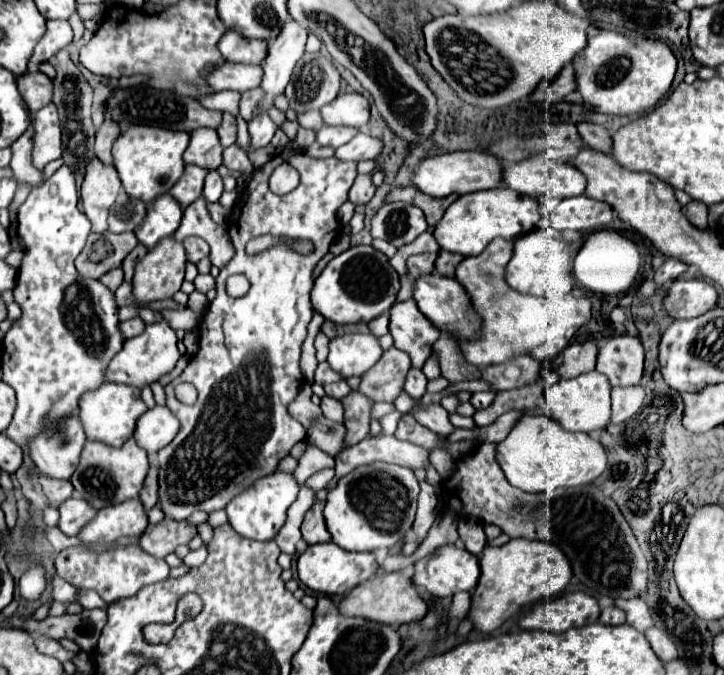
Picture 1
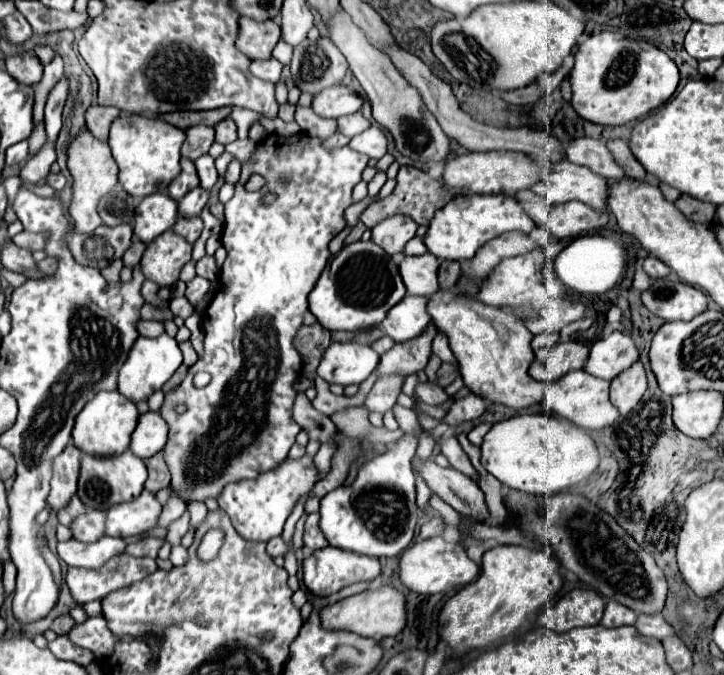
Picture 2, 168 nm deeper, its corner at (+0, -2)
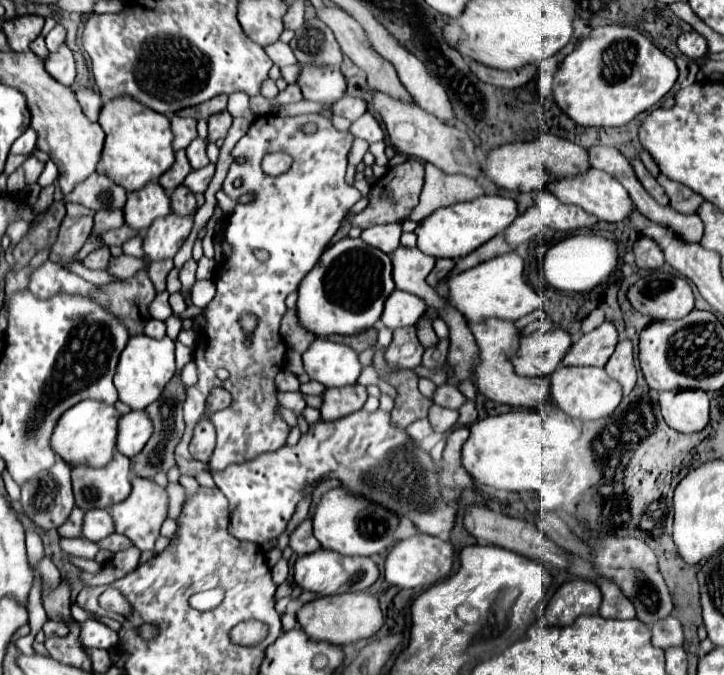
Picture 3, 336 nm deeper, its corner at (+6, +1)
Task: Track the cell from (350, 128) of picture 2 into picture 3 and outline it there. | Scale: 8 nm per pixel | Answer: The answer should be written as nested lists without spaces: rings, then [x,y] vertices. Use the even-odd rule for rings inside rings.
[[[345,96],[331,110],[333,110],[333,114],[343,116],[343,118],[347,118],[347,120],[353,122],[353,120],[357,120],[359,116],[363,116],[367,112],[367,102],[365,100],[359,100],[359,98]]]

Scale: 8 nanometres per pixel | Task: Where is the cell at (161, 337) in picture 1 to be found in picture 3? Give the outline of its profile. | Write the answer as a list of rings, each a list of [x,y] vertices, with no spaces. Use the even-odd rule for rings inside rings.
[[[139,334],[131,336],[125,350],[121,352],[113,380],[119,392],[119,400],[129,404],[133,410],[143,410],[161,396],[165,384],[173,378],[173,374],[175,374],[175,342],[169,336],[165,336],[163,340],[155,340]]]

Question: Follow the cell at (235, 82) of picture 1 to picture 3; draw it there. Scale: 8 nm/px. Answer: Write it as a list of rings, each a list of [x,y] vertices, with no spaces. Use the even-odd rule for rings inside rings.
[[[275,42],[275,44],[269,46],[269,58],[271,58],[273,64],[277,64],[279,68],[297,62],[295,56],[293,56],[293,50],[289,48],[289,44],[283,44],[283,42]]]

